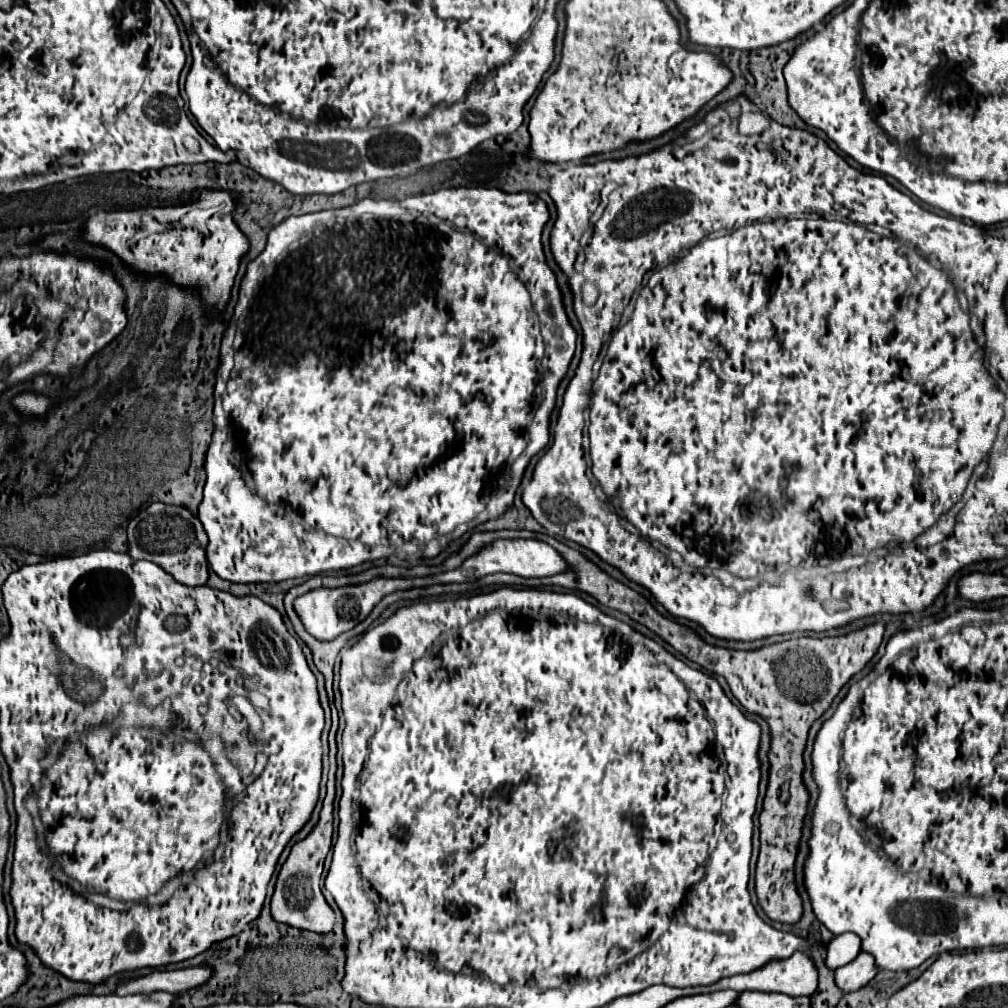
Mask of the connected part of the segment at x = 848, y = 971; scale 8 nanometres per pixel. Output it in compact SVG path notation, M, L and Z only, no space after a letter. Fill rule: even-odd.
M860 952L852 962L836 968L836 986L842 992L858 990L866 986L876 976L876 972L878 968L874 964L874 956L870 956L868 952Z

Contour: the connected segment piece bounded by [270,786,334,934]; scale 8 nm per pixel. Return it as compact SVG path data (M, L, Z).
M330 786L326 798L324 798L324 806L320 810L320 820L318 824L312 828L312 832L296 842L290 850L288 860L284 862L278 880L276 880L276 888L274 888L274 896L270 902L272 908L272 918L276 922L300 928L300 930L310 930L310 932L318 932L318 934L326 934L332 932L334 926L334 912L328 906L328 902L324 900L322 892L320 892L320 876L322 876L322 866L324 866L324 858L330 850L330 842L332 842L332 808L334 808L334 788Z

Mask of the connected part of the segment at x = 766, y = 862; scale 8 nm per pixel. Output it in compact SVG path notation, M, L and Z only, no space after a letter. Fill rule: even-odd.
M592 562L580 564L580 572L564 572L552 576L548 578L548 584L586 592L594 596L600 604L620 610L632 620L648 626L692 662L714 674L724 676L740 704L748 712L760 714L770 724L770 782L764 798L764 808L760 812L760 858L756 864L756 896L768 918L784 924L798 922L802 916L802 900L794 884L794 860L808 804L808 792L802 782L802 752L806 746L808 730L812 722L826 712L826 708L832 704L834 696L850 680L850 676L860 672L874 656L882 642L884 624L868 624L844 636L802 636L796 640L768 644L758 650L730 650L706 644L694 630L668 620L642 594L618 582Z

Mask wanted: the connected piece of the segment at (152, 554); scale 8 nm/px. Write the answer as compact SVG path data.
M150 504L146 510L142 510L138 516L134 516L128 524L128 556L132 560L148 560L158 566L162 566L176 582L184 586L202 586L208 580L208 562L206 562L206 534L202 530L202 524L196 516L192 516L182 506L168 506L168 504Z

